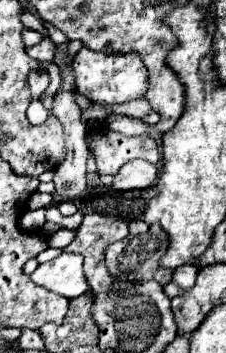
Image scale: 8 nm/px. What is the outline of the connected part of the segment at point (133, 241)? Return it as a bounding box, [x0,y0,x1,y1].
[106,220,174,286]

